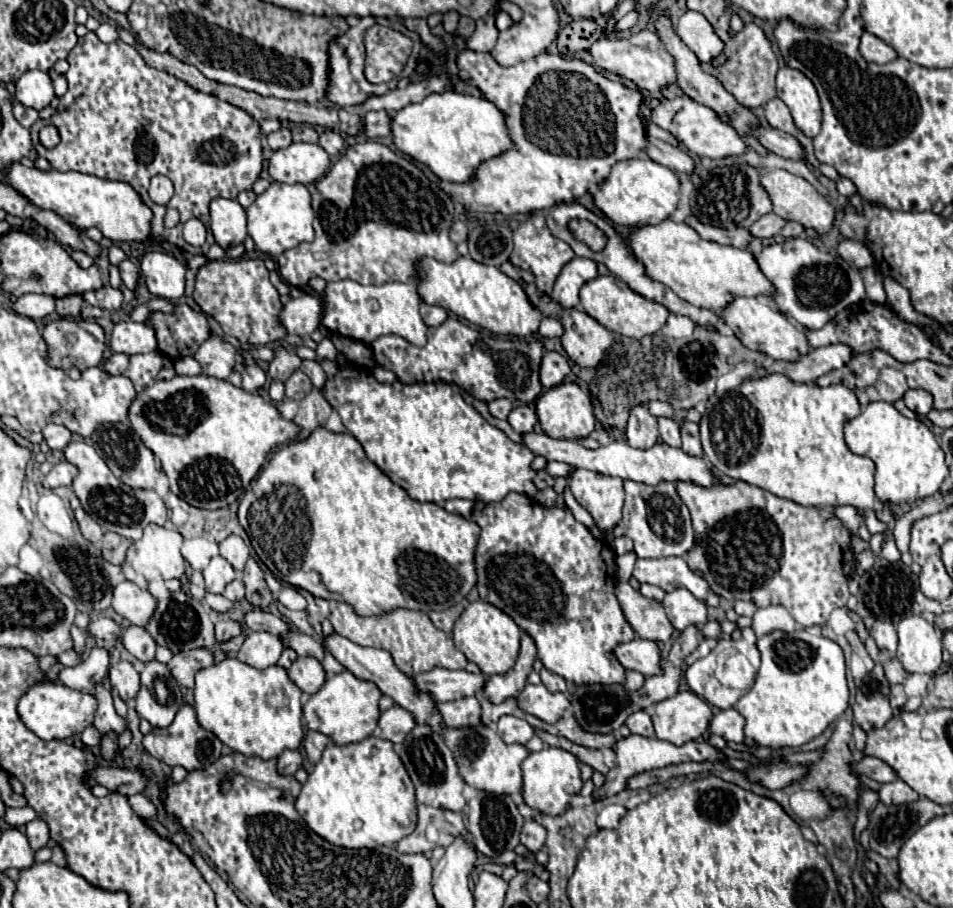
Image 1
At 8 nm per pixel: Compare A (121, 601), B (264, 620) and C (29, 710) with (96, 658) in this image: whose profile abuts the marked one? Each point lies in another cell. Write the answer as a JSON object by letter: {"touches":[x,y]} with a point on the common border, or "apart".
{"A":"apart","B":"apart","C":{"touches":[74,688]}}

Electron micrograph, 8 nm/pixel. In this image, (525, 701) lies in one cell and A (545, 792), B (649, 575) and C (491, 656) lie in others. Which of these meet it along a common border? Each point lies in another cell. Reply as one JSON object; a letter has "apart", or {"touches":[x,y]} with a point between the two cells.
{"A":"apart","B":"apart","C":"apart"}

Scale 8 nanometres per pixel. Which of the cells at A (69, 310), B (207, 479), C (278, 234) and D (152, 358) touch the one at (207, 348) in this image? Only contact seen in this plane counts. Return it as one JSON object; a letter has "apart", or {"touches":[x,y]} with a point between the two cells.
{"A":"apart","B":{"touches":[213,377]},"C":"apart","D":"apart"}

